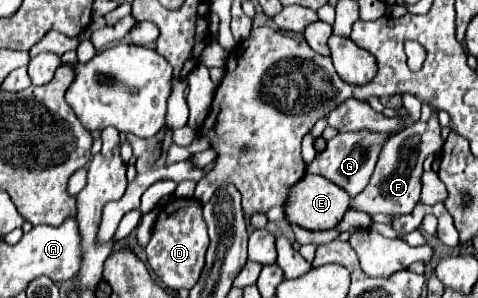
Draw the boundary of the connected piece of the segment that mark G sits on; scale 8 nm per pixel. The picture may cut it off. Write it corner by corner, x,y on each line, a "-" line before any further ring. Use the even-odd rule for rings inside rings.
350,131
350,133
340,133
334,139
328,141
326,151
318,153
316,159
308,165
310,173
318,173
326,177
328,181
336,183
344,191
348,191
350,197
356,197
370,181
370,175
376,167
378,155
382,151
382,143
394,133
374,133
374,131

